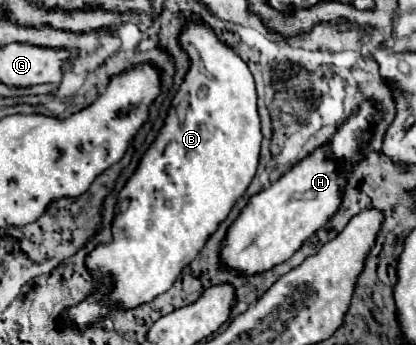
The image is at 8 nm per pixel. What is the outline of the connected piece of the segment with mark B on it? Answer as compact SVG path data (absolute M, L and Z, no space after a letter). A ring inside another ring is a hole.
M200 16L190 18L186 30L180 34L180 44L190 54L192 66L176 98L172 100L168 118L158 138L148 148L134 176L126 182L118 196L120 204L112 226L114 240L110 244L96 246L96 250L88 256L88 268L96 282L96 292L62 314L62 318L74 320L80 328L86 328L96 320L108 328L104 312L108 312L110 300L122 302L124 308L134 308L166 292L176 282L178 274L198 256L206 240L216 232L218 224L230 214L232 206L244 196L256 174L262 134L256 110L254 78L246 62L232 48L220 42L210 26L200 20Z

